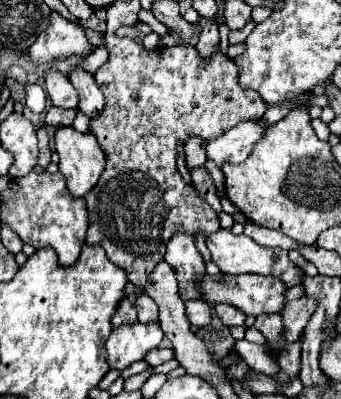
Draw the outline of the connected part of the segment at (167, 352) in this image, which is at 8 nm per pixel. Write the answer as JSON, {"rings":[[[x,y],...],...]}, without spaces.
{"rings":[[[152,349],[146,357],[144,357],[144,361],[150,365],[150,367],[156,367],[156,365],[162,365],[164,361],[170,361],[170,359],[174,359],[174,351],[172,349]]]}

